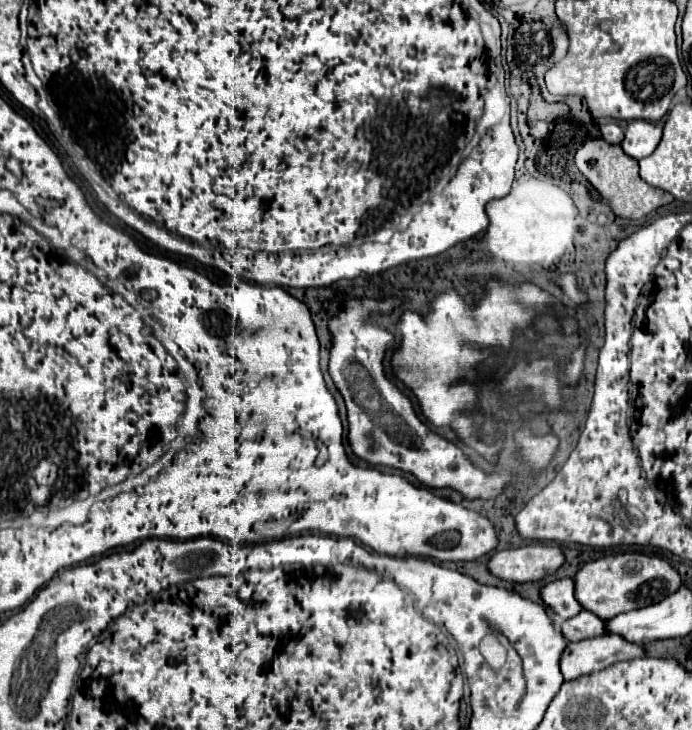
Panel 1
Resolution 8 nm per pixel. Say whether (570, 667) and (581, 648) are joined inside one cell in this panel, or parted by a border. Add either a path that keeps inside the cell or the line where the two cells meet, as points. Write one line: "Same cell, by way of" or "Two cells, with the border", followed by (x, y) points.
Same cell, by way of (581, 659)

